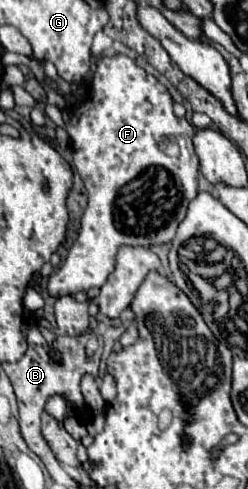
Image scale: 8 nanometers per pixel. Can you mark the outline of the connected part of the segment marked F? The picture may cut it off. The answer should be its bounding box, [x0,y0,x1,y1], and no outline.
[49,56,199,296]

